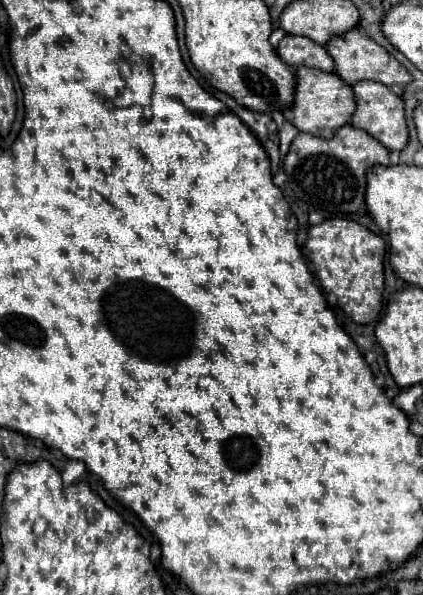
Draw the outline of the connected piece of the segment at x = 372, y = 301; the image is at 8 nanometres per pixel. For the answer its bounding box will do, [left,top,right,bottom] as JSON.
[304,218,384,324]

